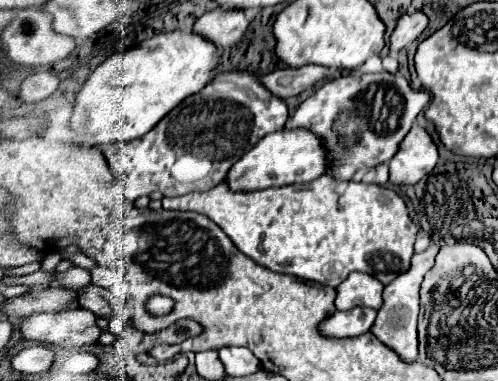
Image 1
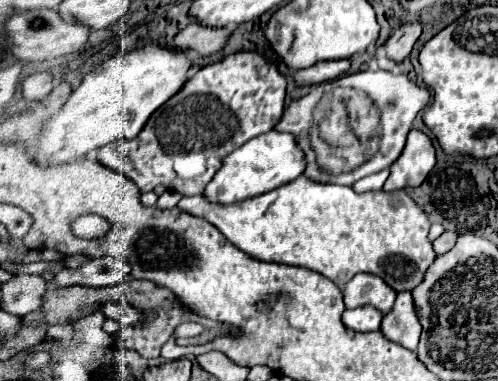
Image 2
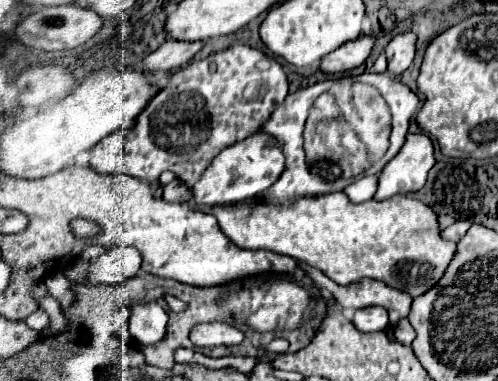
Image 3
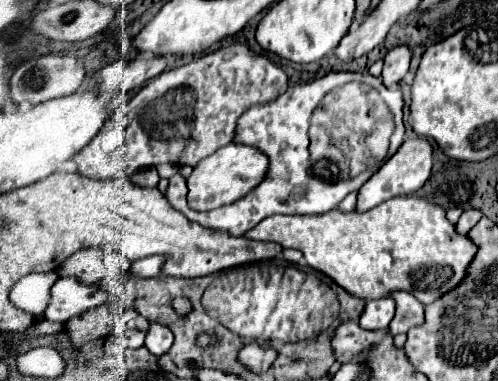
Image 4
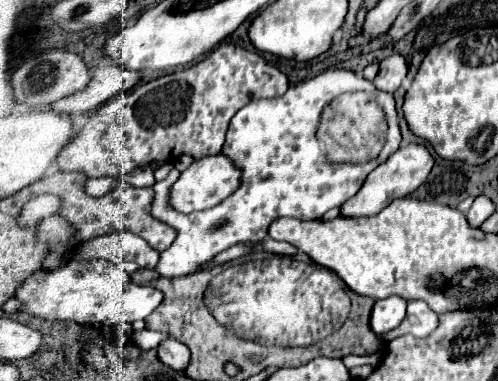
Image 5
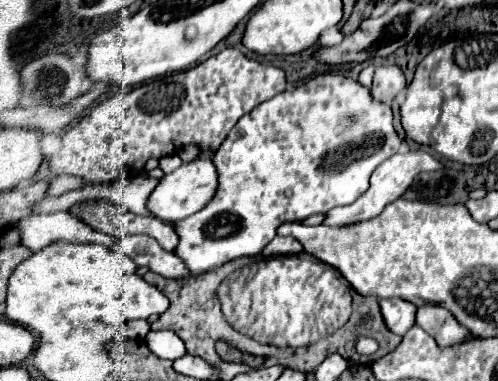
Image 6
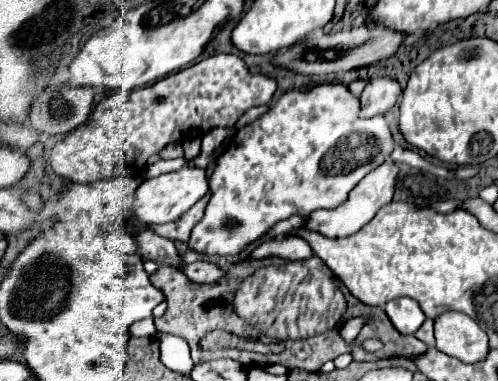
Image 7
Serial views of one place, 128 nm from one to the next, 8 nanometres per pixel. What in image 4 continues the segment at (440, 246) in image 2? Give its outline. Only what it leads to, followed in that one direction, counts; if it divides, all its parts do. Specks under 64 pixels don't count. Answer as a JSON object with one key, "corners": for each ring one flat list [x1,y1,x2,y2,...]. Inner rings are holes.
{"corners":[[466,210,466,212,460,216,458,224,456,224,456,232,458,232,458,234,466,234,480,218,482,218,482,212,480,212,480,210]]}

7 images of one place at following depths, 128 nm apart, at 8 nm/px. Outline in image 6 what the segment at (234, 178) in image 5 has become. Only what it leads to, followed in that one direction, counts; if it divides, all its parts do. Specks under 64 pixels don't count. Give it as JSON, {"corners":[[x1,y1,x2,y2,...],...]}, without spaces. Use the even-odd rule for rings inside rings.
{"corners":[[196,158,190,164,182,164,172,174,166,174,162,182,156,186,152,196,148,198,148,210,162,220,184,220,192,216,194,212,202,210,216,194,218,188,218,170,212,162,212,158]]}

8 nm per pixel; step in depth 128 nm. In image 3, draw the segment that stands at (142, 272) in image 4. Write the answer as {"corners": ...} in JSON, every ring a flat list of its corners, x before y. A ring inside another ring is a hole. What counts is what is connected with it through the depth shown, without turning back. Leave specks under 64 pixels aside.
{"corners":[[130,246,110,248,98,256,80,284,120,284,140,270,140,254]]}

